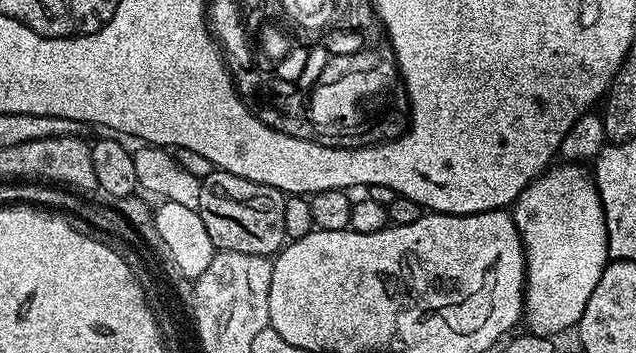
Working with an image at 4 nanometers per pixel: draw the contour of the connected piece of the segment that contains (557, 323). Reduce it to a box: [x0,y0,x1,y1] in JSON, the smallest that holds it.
[512,161,610,337]

